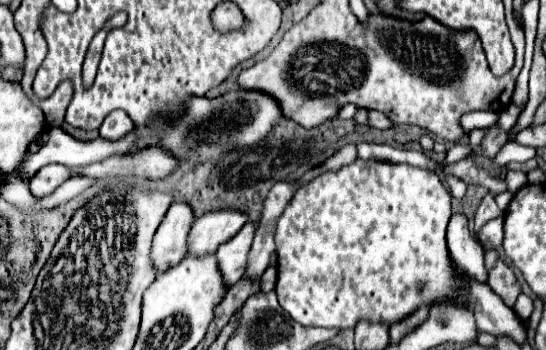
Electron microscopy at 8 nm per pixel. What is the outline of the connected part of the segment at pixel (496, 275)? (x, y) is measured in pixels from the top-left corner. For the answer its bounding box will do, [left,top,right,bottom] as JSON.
[486,250,522,306]

